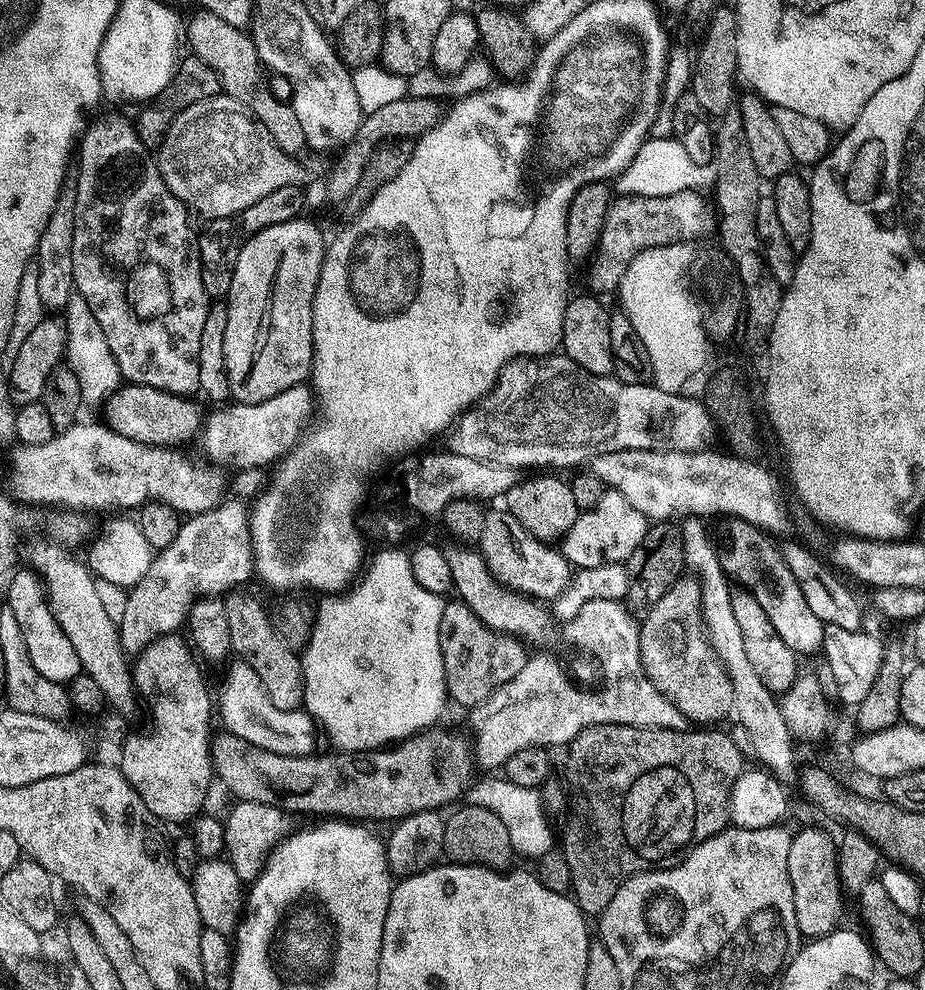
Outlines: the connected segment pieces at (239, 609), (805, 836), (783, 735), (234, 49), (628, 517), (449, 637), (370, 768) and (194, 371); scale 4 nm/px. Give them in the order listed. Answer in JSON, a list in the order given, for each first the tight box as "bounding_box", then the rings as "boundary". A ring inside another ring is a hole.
[{"bounding_box":[223,590,304,712],"boundary":[[[232,590],[223,597],[227,625],[229,626],[229,642],[231,651],[239,659],[247,662],[250,670],[262,678],[262,686],[278,706],[278,710],[295,712],[304,702],[304,675],[300,665],[300,656],[278,638],[272,628],[269,609],[263,608],[252,596],[247,596],[244,590]]]},{"bounding_box":[786,828,845,937],"boundary":[[[814,828],[797,831],[790,842],[790,858],[786,858],[786,866],[790,872],[790,886],[794,886],[794,914],[798,918],[801,937],[828,936],[841,927],[845,893],[833,850],[827,838]]]},{"bounding_box":[683,518,798,786],"boundary":[[[688,518],[683,521],[684,563],[698,577],[702,590],[702,604],[704,606],[704,626],[712,649],[719,654],[720,661],[728,671],[730,682],[734,686],[734,702],[732,712],[738,723],[744,727],[756,756],[761,760],[763,767],[771,772],[781,784],[791,786],[798,780],[798,765],[796,766],[796,748],[792,745],[794,733],[788,728],[786,718],[782,714],[777,697],[767,688],[762,686],[762,678],[752,667],[742,650],[742,630],[734,618],[732,605],[733,589],[712,545],[709,529],[704,528],[705,521],[700,518]]]},{"bounding_box":[186,10,306,154],"boundary":[[[203,10],[197,11],[197,16],[186,24],[186,44],[192,47],[191,55],[197,60],[206,62],[210,70],[220,83],[220,92],[236,100],[244,107],[244,111],[251,114],[257,124],[274,138],[274,142],[287,154],[305,151],[306,145],[302,126],[298,122],[298,114],[292,109],[287,99],[279,100],[268,89],[264,81],[265,69],[260,63],[260,55],[256,49],[255,39],[249,33],[240,28],[230,26],[230,22],[222,22],[218,14],[210,14]]]},{"bounding_box":[559,490,650,569],"boundary":[[[606,490],[598,501],[598,506],[586,508],[576,517],[574,526],[564,533],[559,541],[559,551],[577,569],[593,568],[603,564],[624,564],[634,550],[638,550],[648,539],[650,522],[622,494]],[[561,543],[561,544],[560,544]]]},{"bounding_box":[440,598,529,710],"boundary":[[[456,598],[445,603],[440,627],[440,649],[444,663],[444,685],[451,703],[471,710],[485,704],[498,686],[510,682],[518,670],[529,660],[529,655],[506,634],[495,634],[468,609],[463,600]]]},{"bounding_box":[212,726,478,822],"boundary":[[[433,726],[425,728],[423,732],[418,732],[414,736],[407,737],[399,742],[393,743],[391,746],[385,747],[383,750],[369,750],[367,752],[341,752],[339,750],[328,750],[325,756],[316,756],[317,754],[309,754],[307,756],[287,756],[286,754],[274,754],[270,750],[262,750],[248,744],[245,740],[232,735],[231,732],[224,730],[212,741],[212,771],[215,779],[220,780],[228,787],[228,792],[237,801],[245,800],[246,802],[262,802],[266,806],[274,806],[280,808],[285,814],[292,812],[301,812],[304,816],[316,816],[312,818],[343,818],[349,822],[372,822],[368,820],[389,820],[395,822],[404,820],[410,814],[418,814],[419,812],[431,812],[433,810],[443,809],[443,804],[455,805],[456,799],[463,797],[465,793],[472,788],[474,777],[472,775],[478,772],[478,760],[474,755],[474,744],[471,739],[468,740],[460,732],[451,732],[448,728],[440,728],[441,726]]]},{"bounding_box":[74,120,210,396],"boundary":[[[104,120],[101,124],[93,123],[84,133],[78,144],[78,164],[80,173],[76,176],[76,205],[74,206],[74,282],[75,291],[89,303],[90,310],[105,331],[106,340],[110,344],[111,353],[117,359],[121,377],[129,384],[145,384],[158,390],[173,392],[176,396],[188,396],[199,389],[198,382],[198,346],[202,342],[202,326],[206,323],[206,314],[210,307],[210,297],[202,286],[202,270],[200,269],[200,249],[198,236],[192,233],[192,224],[188,221],[189,209],[182,201],[174,198],[164,182],[160,180],[160,172],[155,163],[145,155],[144,143],[131,123],[124,120]]]}]

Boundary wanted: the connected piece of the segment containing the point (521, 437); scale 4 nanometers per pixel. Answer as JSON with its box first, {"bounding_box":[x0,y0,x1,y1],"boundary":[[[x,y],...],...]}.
{"bounding_box":[458,354,714,470],"boundary":[[[549,354],[546,356],[520,356],[516,360],[511,360],[507,366],[502,369],[500,376],[496,380],[489,392],[481,396],[475,403],[468,405],[458,417],[458,426],[460,424],[460,447],[458,452],[466,458],[474,458],[478,462],[487,464],[497,464],[507,468],[523,470],[523,468],[532,468],[528,470],[560,470],[556,468],[572,468],[584,466],[589,462],[595,461],[601,456],[610,454],[616,450],[658,450],[659,452],[702,452],[709,447],[712,440],[712,428],[714,432],[714,421],[711,412],[703,403],[700,404],[690,397],[684,396],[680,392],[667,392],[651,384],[624,384],[617,380],[615,375],[595,376],[582,366],[578,366],[569,356],[563,354]]]}

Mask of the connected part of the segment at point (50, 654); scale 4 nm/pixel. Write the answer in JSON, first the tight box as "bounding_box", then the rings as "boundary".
{"bounding_box":[6,572,82,685],"boundary":[[[20,572],[8,584],[6,603],[10,610],[16,612],[18,626],[22,630],[22,638],[26,642],[26,650],[30,654],[30,662],[34,662],[34,670],[55,684],[67,685],[82,672],[78,662],[78,654],[74,654],[74,646],[70,646],[70,638],[62,634],[62,626],[54,618],[48,605],[48,597],[39,577]]]}

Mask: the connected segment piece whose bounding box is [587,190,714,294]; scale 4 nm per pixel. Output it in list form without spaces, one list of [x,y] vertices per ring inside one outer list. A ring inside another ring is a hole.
[[[693,190],[666,197],[617,195],[605,208],[600,240],[587,261],[587,291],[592,294],[615,293],[630,262],[634,262],[638,253],[667,244],[696,242],[699,236],[706,235],[711,228],[713,231],[713,209],[709,201],[707,204],[699,194],[699,191]]]

